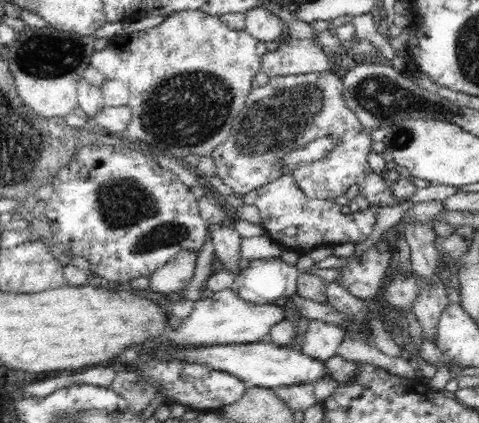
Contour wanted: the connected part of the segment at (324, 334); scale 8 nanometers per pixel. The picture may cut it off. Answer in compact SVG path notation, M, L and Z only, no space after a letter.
M310 321L303 341L298 347L304 355L326 361L336 356L336 350L345 336L345 331L337 325Z

